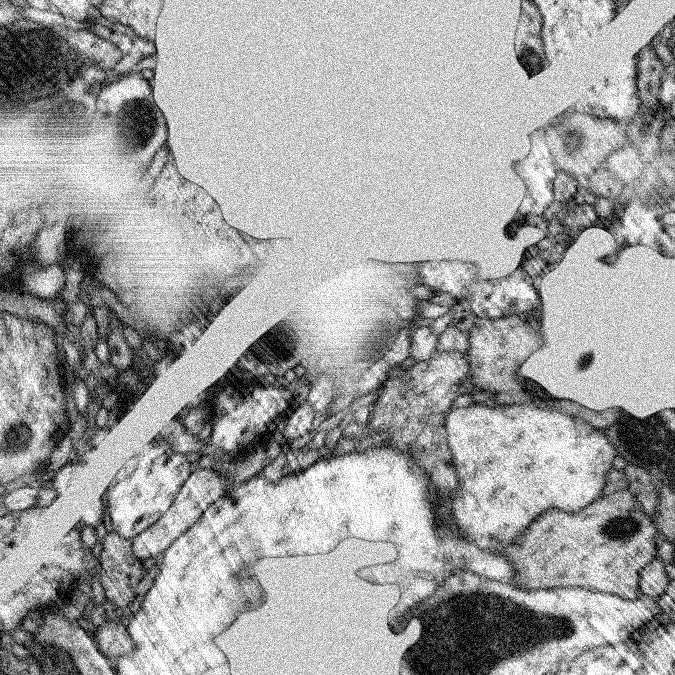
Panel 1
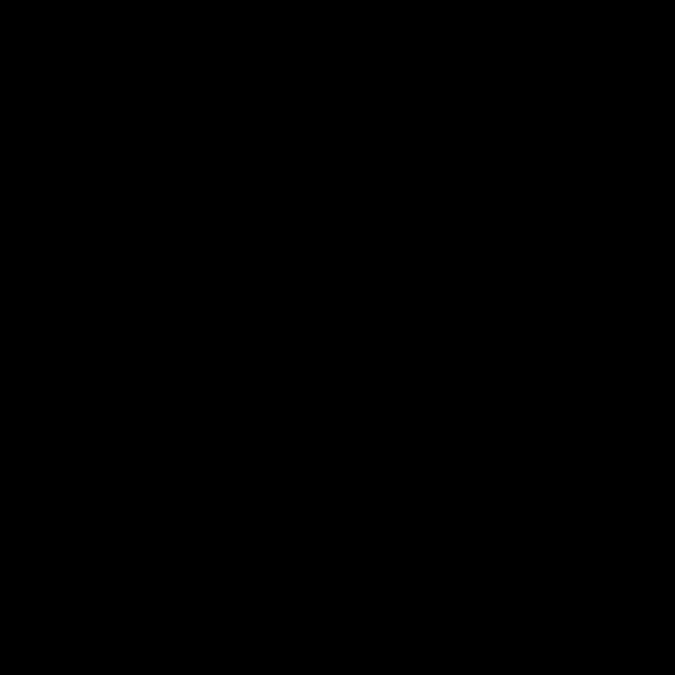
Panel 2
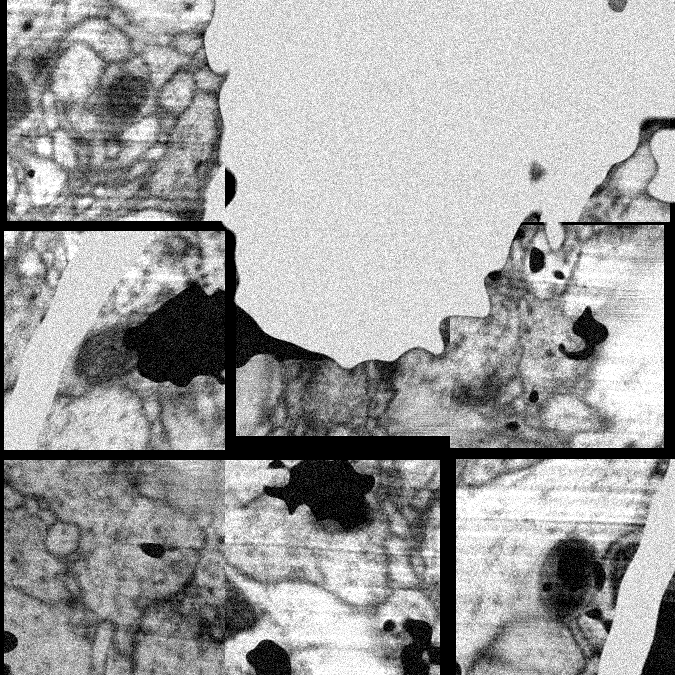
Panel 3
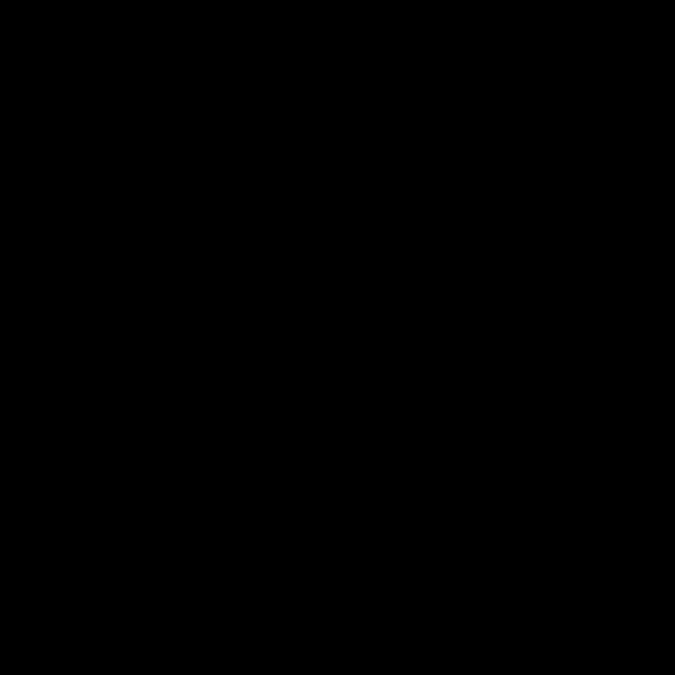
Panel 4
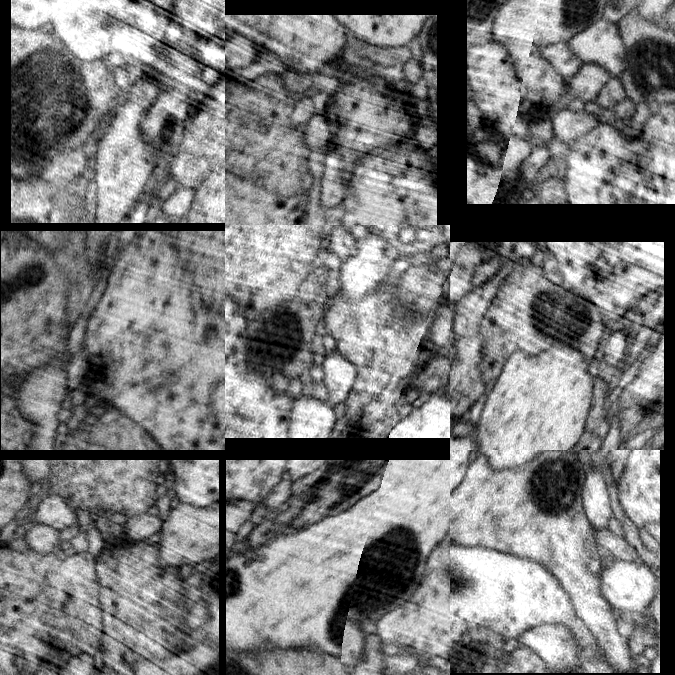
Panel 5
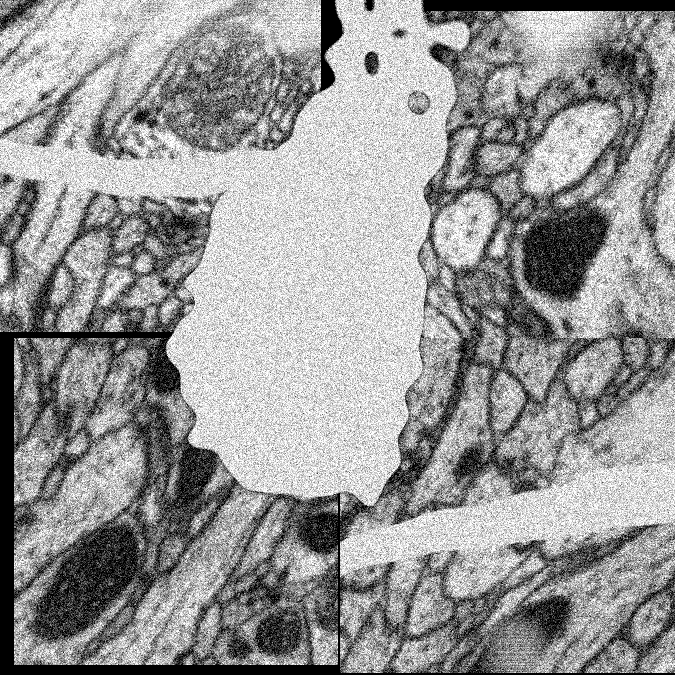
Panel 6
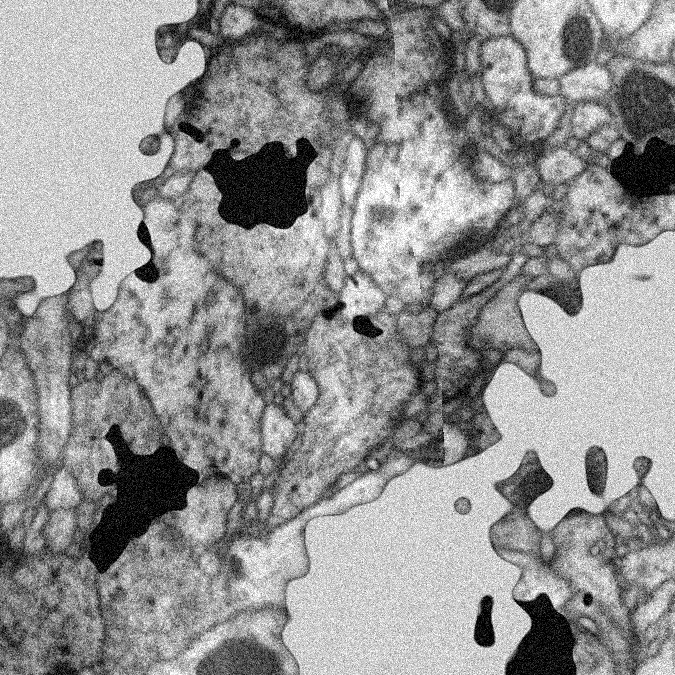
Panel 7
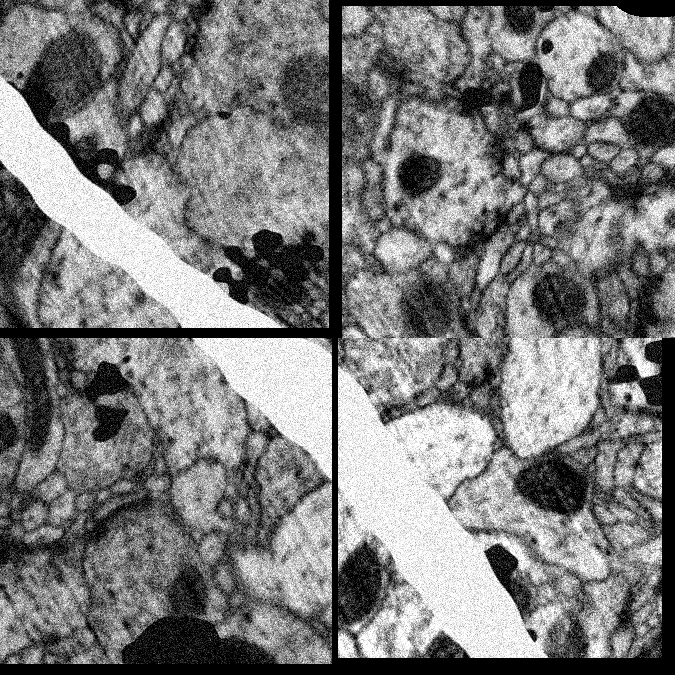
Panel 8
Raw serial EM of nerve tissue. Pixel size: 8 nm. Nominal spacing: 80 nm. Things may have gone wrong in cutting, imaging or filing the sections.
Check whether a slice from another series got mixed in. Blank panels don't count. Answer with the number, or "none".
6

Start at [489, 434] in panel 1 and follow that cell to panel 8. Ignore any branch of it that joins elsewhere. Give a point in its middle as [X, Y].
[550, 387]

